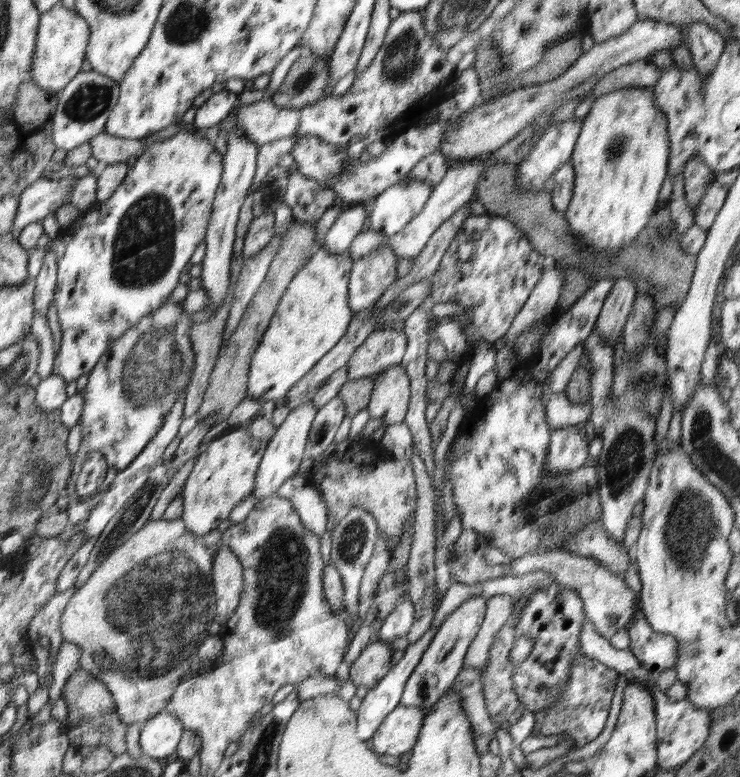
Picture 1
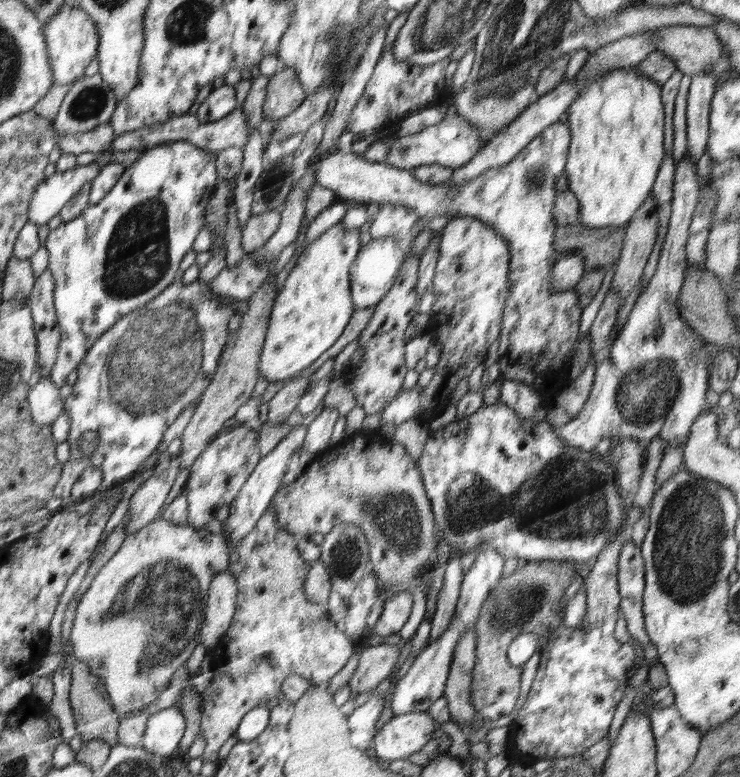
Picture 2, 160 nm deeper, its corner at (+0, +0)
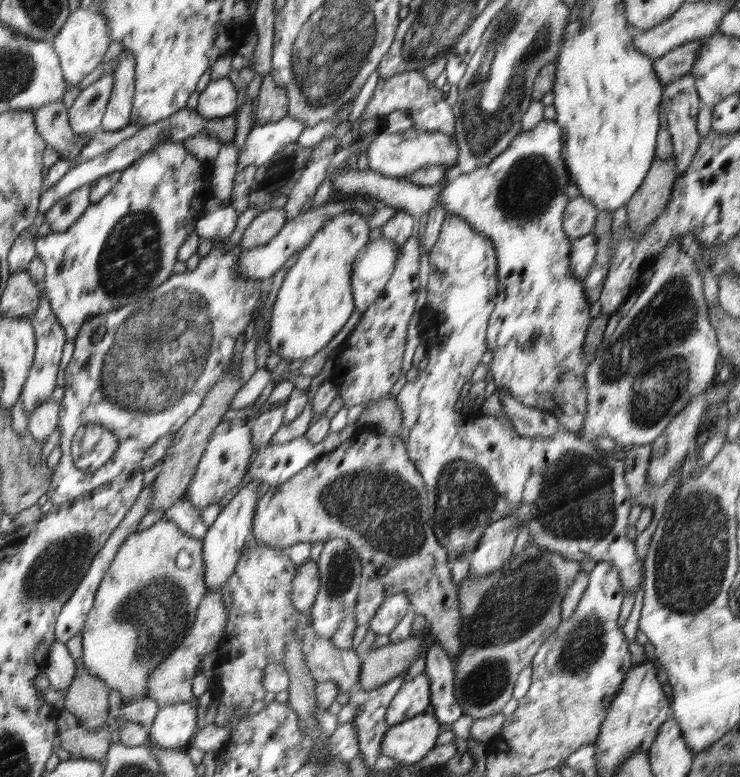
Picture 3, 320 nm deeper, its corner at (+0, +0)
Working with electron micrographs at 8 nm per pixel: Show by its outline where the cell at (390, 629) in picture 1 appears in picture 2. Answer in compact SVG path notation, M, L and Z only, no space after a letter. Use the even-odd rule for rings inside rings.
M404 590L393 597L389 597L383 611L372 630L378 636L390 636L396 634L406 624L412 610L412 593Z

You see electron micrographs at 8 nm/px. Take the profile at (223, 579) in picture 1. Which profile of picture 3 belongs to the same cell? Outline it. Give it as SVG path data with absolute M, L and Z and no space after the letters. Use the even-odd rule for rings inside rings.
M210 590L205 593L205 598L197 610L196 624L189 630L188 636L184 640L184 645L177 650L170 658L161 662L153 672L149 680L149 694L146 697L156 701L160 709L171 704L190 701L197 705L198 698L193 694L193 679L197 676L196 669L202 664L206 655L216 651L217 643L221 640L225 626L228 623L226 609L222 602L222 592Z

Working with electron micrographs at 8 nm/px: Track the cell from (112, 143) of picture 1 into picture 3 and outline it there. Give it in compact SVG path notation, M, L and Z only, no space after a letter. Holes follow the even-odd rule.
M63 101L50 102L33 109L37 130L58 153L66 153L76 144L77 135L69 125L69 115Z

